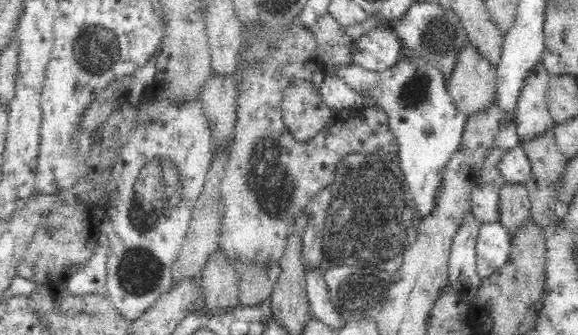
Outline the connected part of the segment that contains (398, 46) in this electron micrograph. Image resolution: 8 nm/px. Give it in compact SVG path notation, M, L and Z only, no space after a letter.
M382 27L370 30L355 40L355 51L351 59L353 64L362 67L366 74L374 75L392 68L402 53L404 46L399 36L390 27Z

